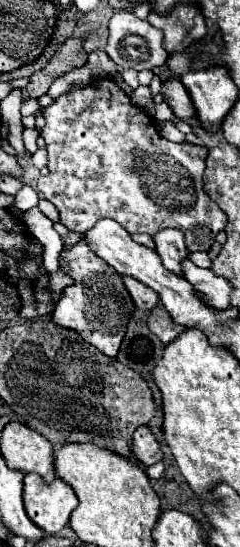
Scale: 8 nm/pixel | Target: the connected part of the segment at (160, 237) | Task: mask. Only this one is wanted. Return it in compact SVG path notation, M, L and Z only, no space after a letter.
M161 229L153 235L155 241L155 251L161 257L161 263L165 265L165 269L169 269L171 273L181 275L181 261L187 259L189 251L183 243L183 233L177 229Z

